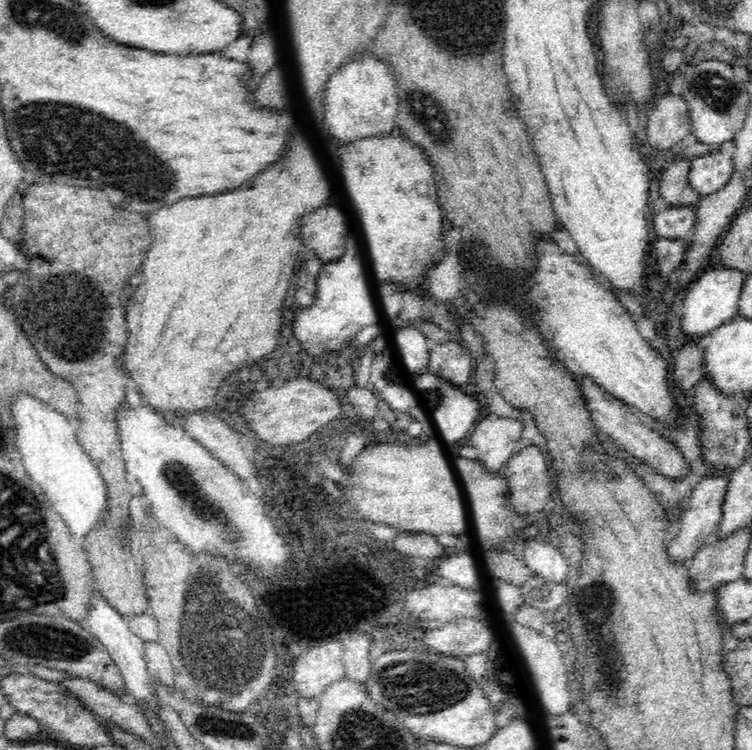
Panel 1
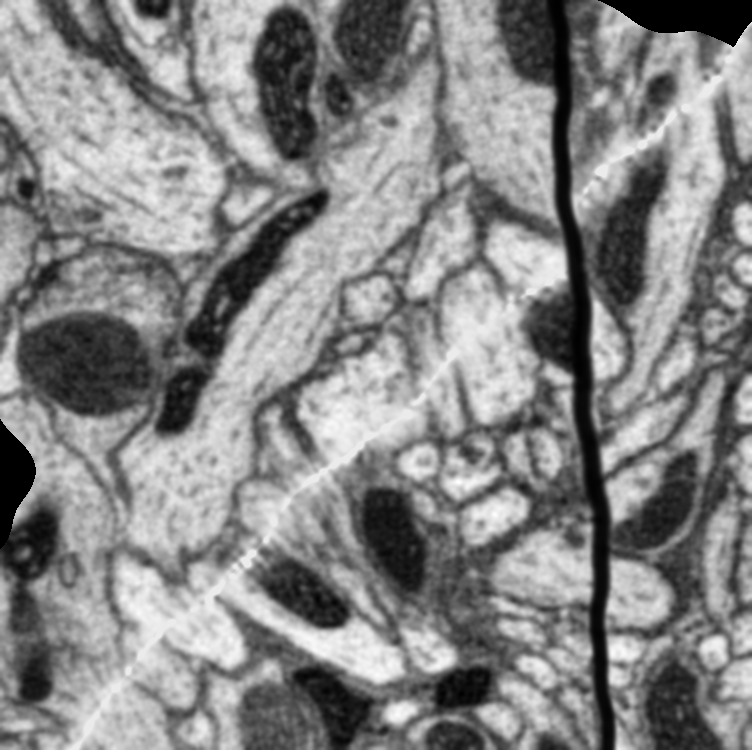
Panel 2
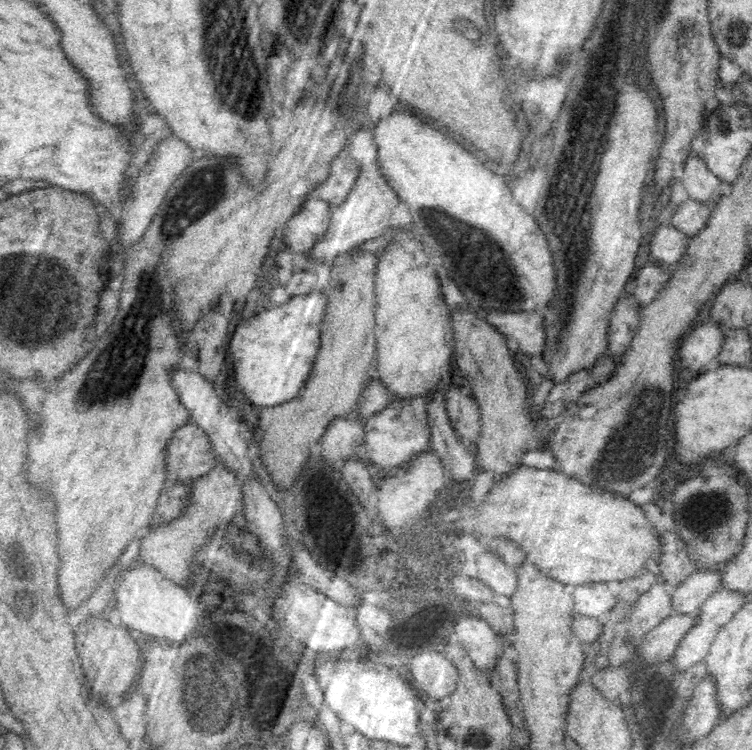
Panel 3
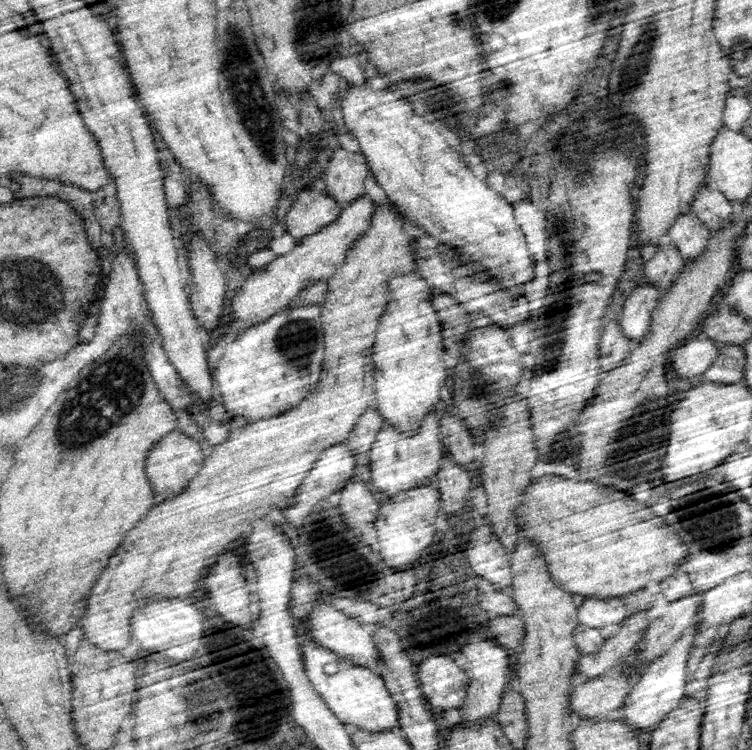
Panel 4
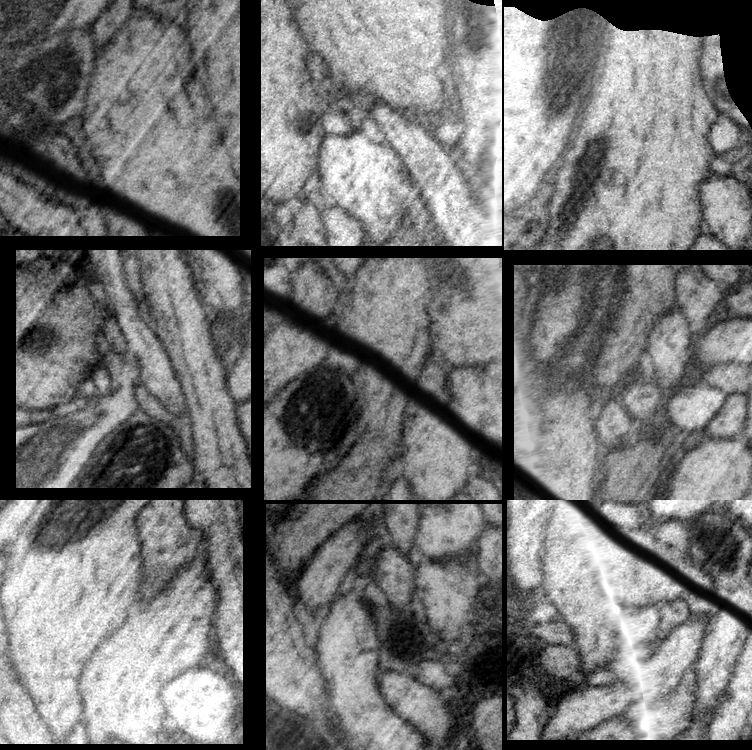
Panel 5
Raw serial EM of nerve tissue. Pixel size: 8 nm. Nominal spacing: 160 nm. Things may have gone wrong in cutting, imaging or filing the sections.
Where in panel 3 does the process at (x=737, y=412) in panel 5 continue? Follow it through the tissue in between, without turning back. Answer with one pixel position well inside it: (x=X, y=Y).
(x=738, y=349)

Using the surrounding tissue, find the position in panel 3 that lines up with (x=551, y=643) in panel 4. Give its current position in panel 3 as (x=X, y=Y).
(x=551, y=643)

